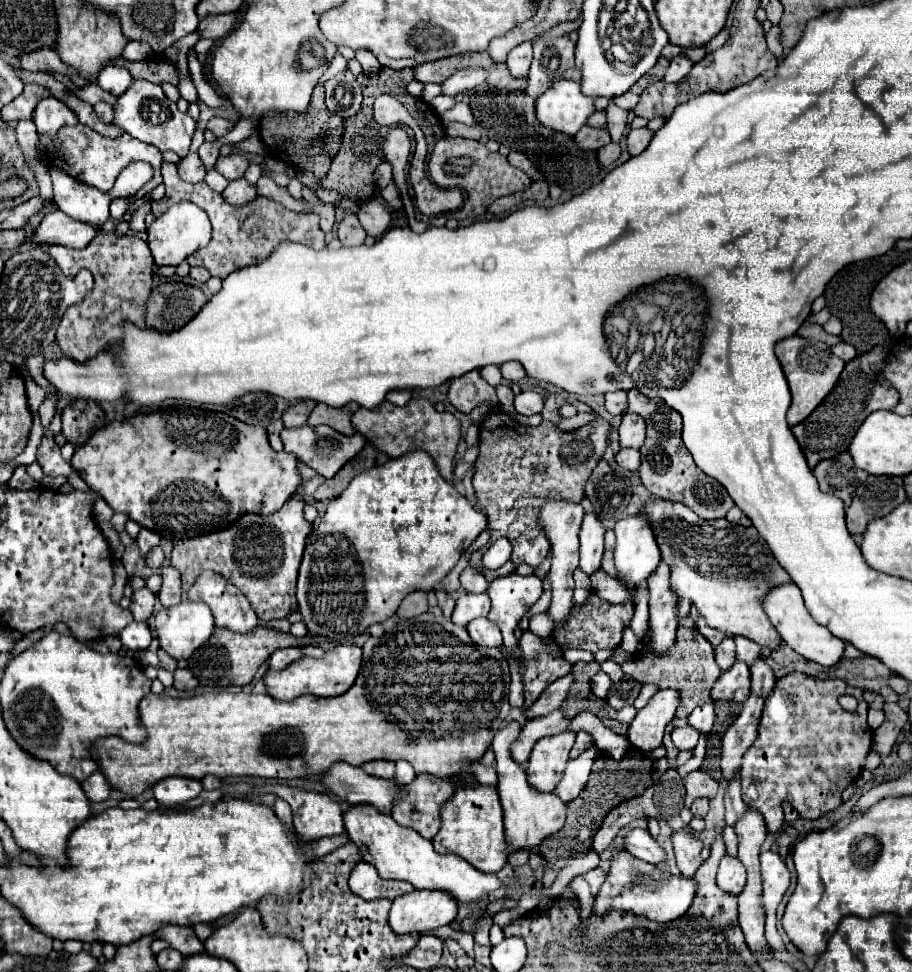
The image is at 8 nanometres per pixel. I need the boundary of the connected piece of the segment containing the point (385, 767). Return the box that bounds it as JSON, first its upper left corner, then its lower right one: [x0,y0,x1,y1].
[362,761,394,779]

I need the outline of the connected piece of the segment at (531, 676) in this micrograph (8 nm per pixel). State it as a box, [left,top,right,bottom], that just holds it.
[518,631,572,709]

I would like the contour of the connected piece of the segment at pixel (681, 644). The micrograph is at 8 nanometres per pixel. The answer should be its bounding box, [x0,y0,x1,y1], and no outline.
[622,617,720,717]

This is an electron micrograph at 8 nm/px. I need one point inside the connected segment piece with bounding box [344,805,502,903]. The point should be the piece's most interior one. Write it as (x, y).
(397, 852)

